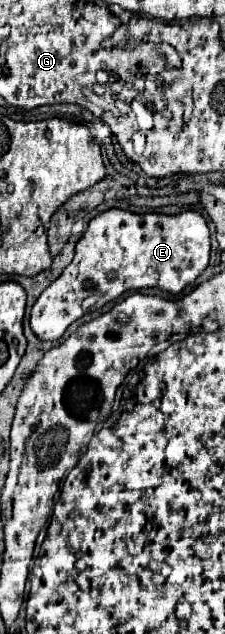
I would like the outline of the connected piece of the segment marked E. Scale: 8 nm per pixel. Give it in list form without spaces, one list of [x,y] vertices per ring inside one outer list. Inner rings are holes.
[[[109,208],[89,222],[77,242],[73,262],[33,304],[31,330],[43,342],[59,340],[65,330],[83,316],[81,302],[89,296],[99,296],[97,304],[101,306],[117,300],[127,290],[159,288],[179,294],[207,268],[209,250],[209,228],[199,212],[187,210],[177,216],[165,216]]]

